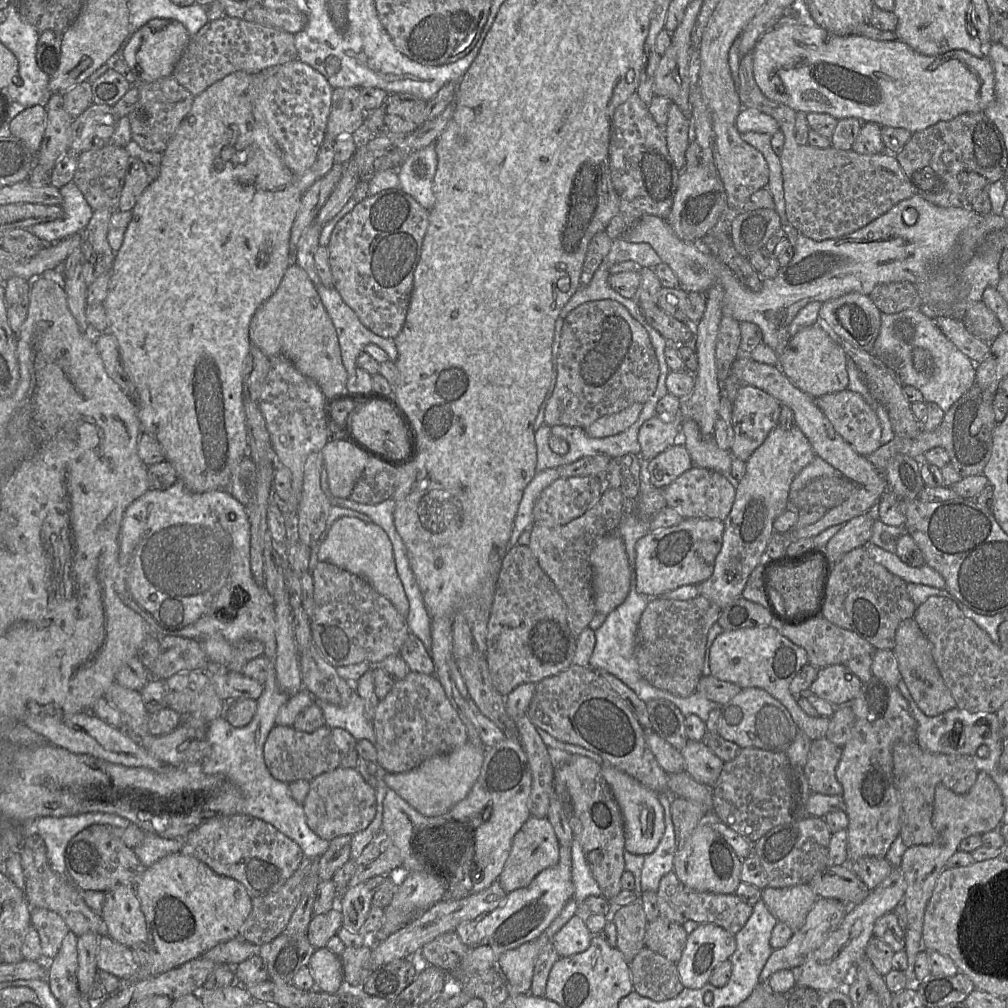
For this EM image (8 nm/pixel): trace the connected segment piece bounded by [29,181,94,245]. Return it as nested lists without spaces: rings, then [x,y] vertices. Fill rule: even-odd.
[[[73,181],[61,187],[59,191],[63,198],[61,204],[63,217],[29,228],[31,233],[45,245],[51,245],[76,233],[82,233],[94,212]]]

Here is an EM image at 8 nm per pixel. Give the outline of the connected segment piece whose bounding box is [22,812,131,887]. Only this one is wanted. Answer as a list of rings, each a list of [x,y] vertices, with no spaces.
[[[88,812],[70,816],[47,816],[22,825],[22,841],[30,835],[38,834],[44,840],[51,868],[58,874],[65,875],[76,887],[67,873],[65,850],[76,834],[94,824],[125,828],[131,823],[116,814],[104,812]]]

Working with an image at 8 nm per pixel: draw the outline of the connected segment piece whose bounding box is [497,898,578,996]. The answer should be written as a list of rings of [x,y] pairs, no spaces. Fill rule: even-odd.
[[[570,899],[539,937],[500,956],[497,969],[506,977],[510,996],[530,993],[537,957],[548,943],[552,943],[555,934],[576,914],[577,907],[576,899]]]

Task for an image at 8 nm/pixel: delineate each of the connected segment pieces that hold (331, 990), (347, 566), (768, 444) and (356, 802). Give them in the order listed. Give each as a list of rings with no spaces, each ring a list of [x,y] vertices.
[[[326,947],[319,948],[311,956],[310,969],[315,989],[328,994],[335,994],[343,988],[343,968],[340,957]]]
[[[349,516],[337,519],[319,548],[318,558],[363,578],[386,597],[403,617],[408,614],[409,603],[396,570],[391,541],[387,533],[374,522]]]
[[[776,426],[765,441],[753,452],[745,462],[745,476],[738,483],[733,506],[728,517],[724,520],[722,547],[715,559],[713,574],[709,579],[698,585],[699,596],[714,602],[721,610],[742,597],[750,574],[766,559],[765,551],[774,533],[774,521],[788,508],[793,480],[811,463],[815,456],[809,439],[797,426],[790,429]]]
[[[339,766],[309,781],[309,790],[302,804],[309,828],[320,838],[331,841],[342,835],[354,835],[372,823],[376,815],[376,789],[364,780],[356,768]]]

